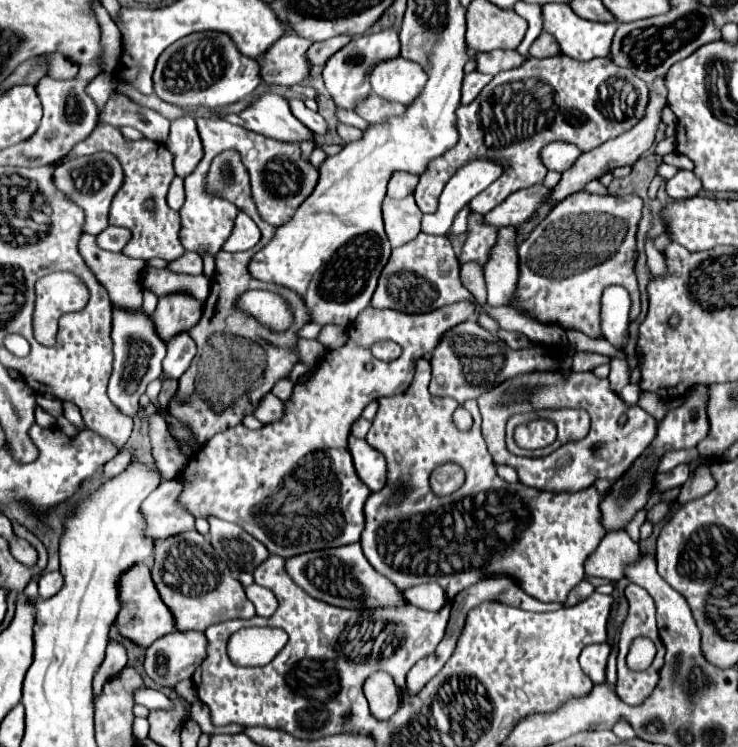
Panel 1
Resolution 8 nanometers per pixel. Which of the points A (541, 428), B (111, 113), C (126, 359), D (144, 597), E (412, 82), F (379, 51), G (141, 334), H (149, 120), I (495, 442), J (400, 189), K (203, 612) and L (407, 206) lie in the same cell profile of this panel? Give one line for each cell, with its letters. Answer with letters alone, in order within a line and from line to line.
A
B H
C G
D
E
F
I
J
K
L

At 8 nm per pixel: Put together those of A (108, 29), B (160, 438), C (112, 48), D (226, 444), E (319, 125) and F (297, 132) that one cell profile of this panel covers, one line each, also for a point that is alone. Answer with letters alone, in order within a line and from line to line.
A C
B
D
E
F

